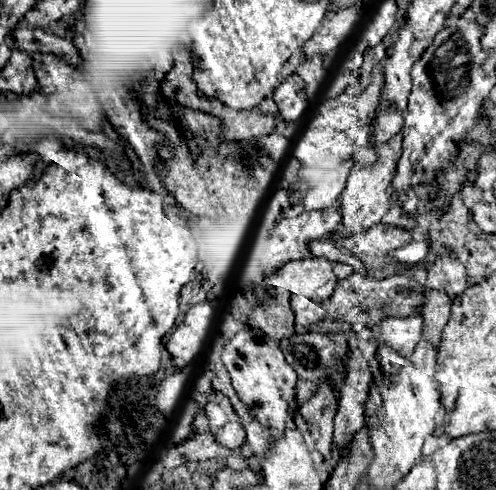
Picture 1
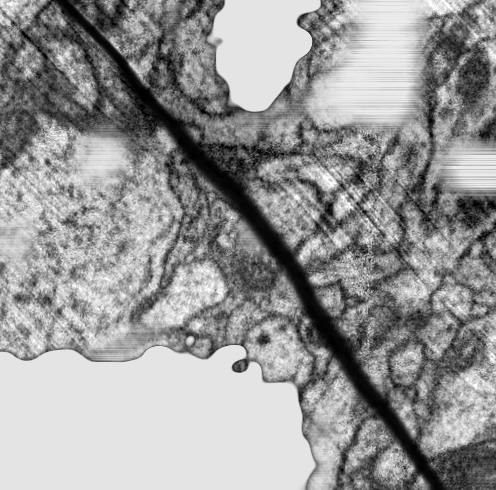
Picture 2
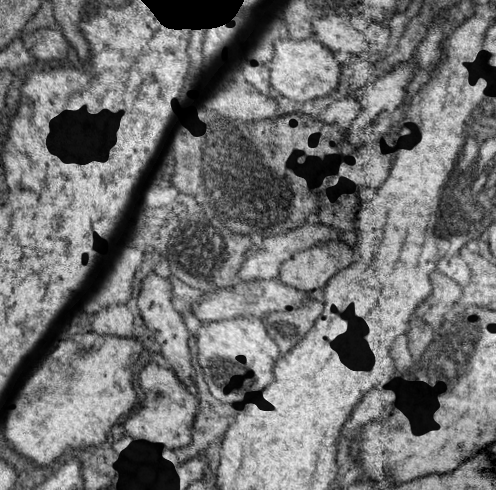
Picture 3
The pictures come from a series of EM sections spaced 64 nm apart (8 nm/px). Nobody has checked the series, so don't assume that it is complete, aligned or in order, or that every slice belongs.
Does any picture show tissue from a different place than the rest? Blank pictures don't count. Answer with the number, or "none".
none

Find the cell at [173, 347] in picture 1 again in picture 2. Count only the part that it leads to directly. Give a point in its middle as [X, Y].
[194, 288]

